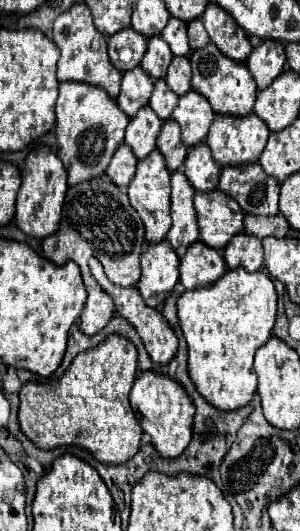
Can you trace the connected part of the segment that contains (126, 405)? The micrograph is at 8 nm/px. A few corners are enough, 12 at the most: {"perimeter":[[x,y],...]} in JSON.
{"perimeter":[[112,335],[18,393],[40,449],[138,451],[134,343]]}

